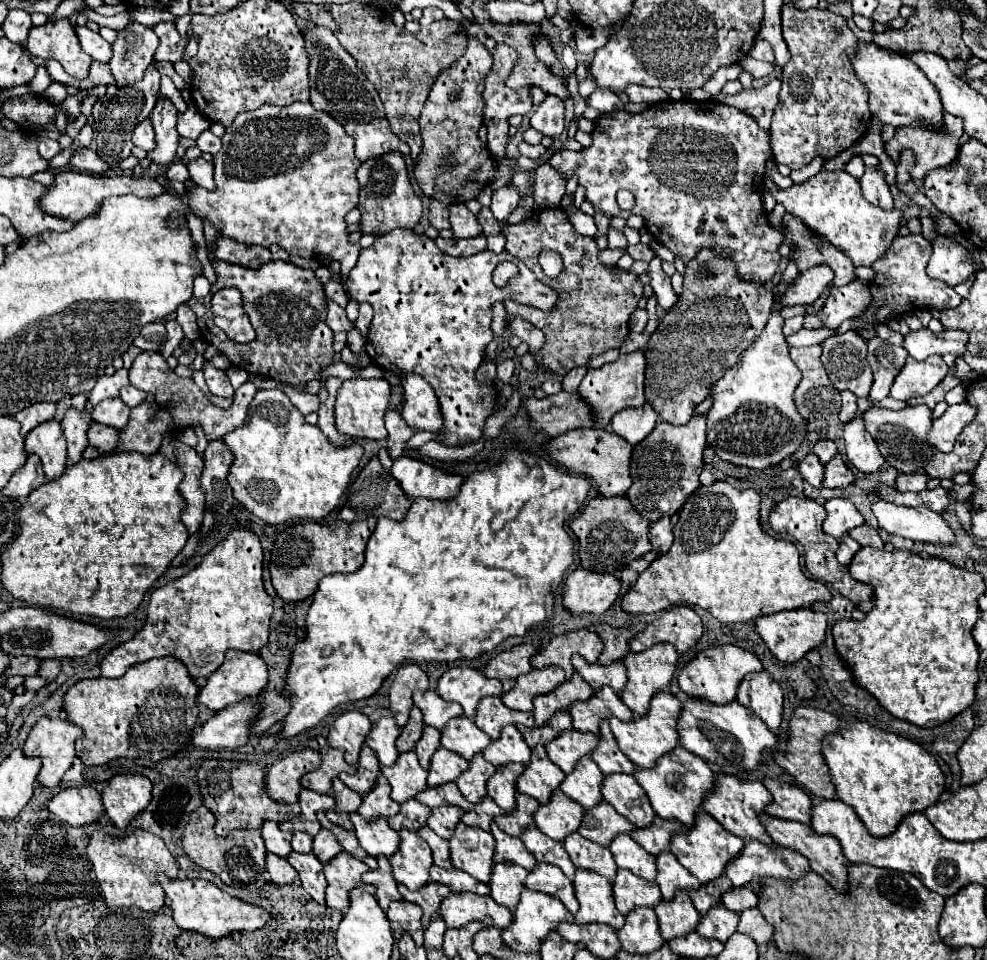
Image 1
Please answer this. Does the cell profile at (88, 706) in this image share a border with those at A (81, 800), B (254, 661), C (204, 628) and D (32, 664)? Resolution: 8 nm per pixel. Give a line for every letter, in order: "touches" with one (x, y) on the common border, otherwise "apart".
A: apart
B: touches (196, 696)
C: touches (156, 658)
D: apart

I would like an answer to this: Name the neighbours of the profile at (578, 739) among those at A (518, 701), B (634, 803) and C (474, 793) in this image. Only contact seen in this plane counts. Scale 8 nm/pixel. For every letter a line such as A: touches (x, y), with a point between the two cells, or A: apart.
A: apart
B: apart
C: apart

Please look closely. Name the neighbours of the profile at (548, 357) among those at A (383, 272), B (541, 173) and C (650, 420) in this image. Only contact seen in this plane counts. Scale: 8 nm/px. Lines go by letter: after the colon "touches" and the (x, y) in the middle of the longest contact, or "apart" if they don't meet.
A: touches (538, 279)
B: touches (546, 208)
C: apart

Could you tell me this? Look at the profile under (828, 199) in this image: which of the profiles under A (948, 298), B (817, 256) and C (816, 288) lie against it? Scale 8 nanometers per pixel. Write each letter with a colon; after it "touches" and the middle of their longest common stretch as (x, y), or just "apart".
A: touches (885, 251)
B: touches (821, 238)
C: apart

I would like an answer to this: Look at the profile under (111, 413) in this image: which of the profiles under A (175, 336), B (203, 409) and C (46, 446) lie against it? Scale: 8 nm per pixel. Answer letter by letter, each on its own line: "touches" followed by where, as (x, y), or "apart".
A: apart
B: touches (127, 421)
C: apart

